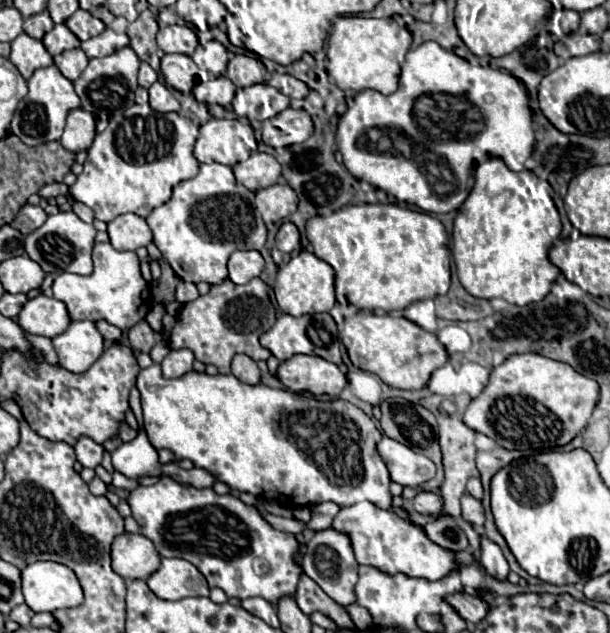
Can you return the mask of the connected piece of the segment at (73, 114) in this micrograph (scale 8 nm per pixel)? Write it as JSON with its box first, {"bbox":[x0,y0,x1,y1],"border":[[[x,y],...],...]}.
{"bbox":[61,108,95,152],"border":[[[81,108],[71,110],[67,116],[65,132],[61,136],[63,148],[67,148],[69,152],[81,152],[93,144],[93,138],[95,138],[95,118]]]}

